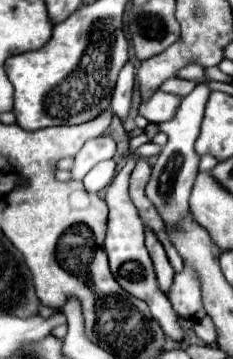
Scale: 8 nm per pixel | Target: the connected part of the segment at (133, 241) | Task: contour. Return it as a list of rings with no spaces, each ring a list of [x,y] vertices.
[[[149,123],[143,134],[132,138],[129,142],[129,155],[125,166],[115,174],[113,182],[107,186],[107,194],[105,194],[105,202],[109,206],[109,220],[107,220],[107,236],[105,236],[105,252],[109,256],[109,266],[111,272],[115,276],[115,280],[119,282],[119,286],[123,290],[127,290],[129,294],[133,294],[139,300],[145,300],[153,318],[159,322],[159,326],[163,328],[165,336],[181,342],[185,338],[183,328],[179,326],[179,316],[177,312],[171,308],[169,298],[165,298],[165,294],[159,290],[157,286],[157,278],[155,278],[155,270],[149,258],[149,252],[145,248],[145,226],[137,214],[137,208],[133,206],[131,198],[129,198],[129,174],[135,168],[135,148],[142,144],[150,142],[153,137],[159,132],[158,126]]]

